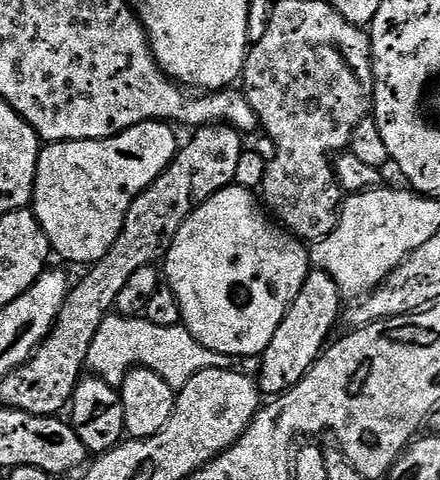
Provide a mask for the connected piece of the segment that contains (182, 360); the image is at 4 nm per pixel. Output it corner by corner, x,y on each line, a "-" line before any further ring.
111,314
100,322
96,338
92,338
92,350
88,350
86,368
97,379
120,386
133,368
151,368
168,386
181,390
200,370
231,367
231,357
208,350
184,326
156,326
142,316

